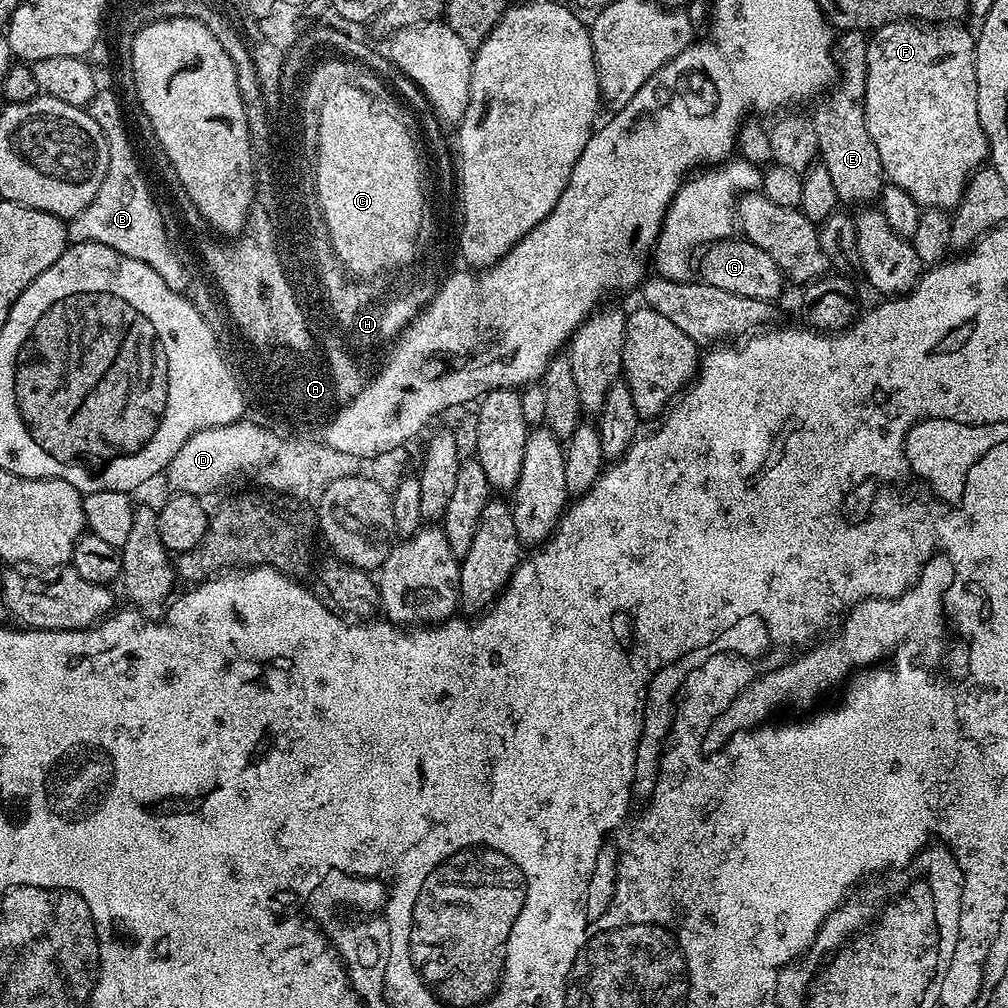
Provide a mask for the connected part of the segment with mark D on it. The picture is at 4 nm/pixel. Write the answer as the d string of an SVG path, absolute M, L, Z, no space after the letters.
M236 421L222 427L203 428L193 434L168 463L165 475L169 489L176 494L207 496L242 470L268 470L286 458L287 445L282 436L267 431L261 422Z

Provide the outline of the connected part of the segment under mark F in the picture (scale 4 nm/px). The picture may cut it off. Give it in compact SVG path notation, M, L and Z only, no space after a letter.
M909 19L899 20L893 24L887 24L881 28L875 29L871 33L868 42L868 57L866 58L866 130L870 130L870 138L874 138L874 146L878 146L878 158L882 158L882 170L884 171L887 183L896 186L902 186L902 190L906 190L906 194L910 194L910 198L914 198L914 202L918 202L921 209L926 208L943 208L945 210L955 209L956 205L960 203L962 194L968 185L968 179L977 168L981 167L989 159L990 153L988 151L988 135L982 130L982 122L978 118L978 74L976 73L976 36L973 33L968 33L966 29L959 28L956 22L945 22L935 26L929 26L923 22L913 22Z

